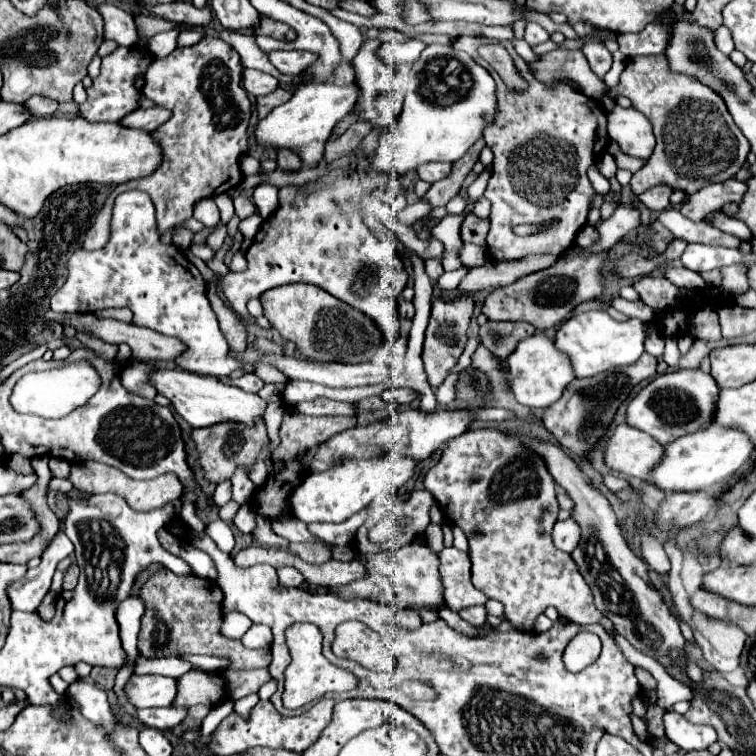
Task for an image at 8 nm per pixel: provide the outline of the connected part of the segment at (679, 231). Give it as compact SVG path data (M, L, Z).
M667 209L659 213L659 221L677 237L687 243L703 243L703 245L719 245L719 247L739 247L743 241L735 235L723 233L717 227L711 227L703 221L695 223L683 217L677 209Z

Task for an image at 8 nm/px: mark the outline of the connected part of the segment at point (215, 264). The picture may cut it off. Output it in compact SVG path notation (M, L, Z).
M227 237L227 241L225 241L225 247L223 247L221 251L217 251L217 253L215 253L215 259L213 259L213 261L209 261L209 263L207 263L207 267L209 267L209 269L211 269L211 271L213 271L213 273L216 275L222 276L229 271L229 269L227 269L227 265L223 263L223 255L227 253L229 245L231 245L231 239Z

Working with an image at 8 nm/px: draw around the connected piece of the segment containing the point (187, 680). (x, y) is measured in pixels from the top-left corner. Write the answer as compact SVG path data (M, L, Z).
M191 671L179 681L179 697L175 699L175 705L187 705L189 715L183 725L175 727L171 733L181 735L187 729L195 731L201 727L201 721L205 715L221 701L227 699L225 691L225 679L221 673L207 673L207 671Z

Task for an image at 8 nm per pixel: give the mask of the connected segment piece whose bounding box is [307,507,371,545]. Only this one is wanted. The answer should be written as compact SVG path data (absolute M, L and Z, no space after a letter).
M371 507L359 511L355 517L349 517L343 523L311 523L311 525L307 525L307 529L323 541L329 541L333 545L347 545L353 541L357 529L365 523L369 511L371 511Z

